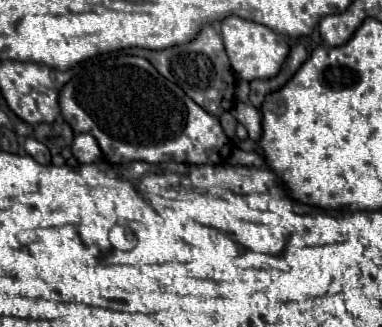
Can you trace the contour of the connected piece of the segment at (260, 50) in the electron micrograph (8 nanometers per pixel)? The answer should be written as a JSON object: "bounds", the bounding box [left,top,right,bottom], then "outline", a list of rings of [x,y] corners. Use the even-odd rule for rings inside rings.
{"bounds":[220,16,290,80],"outline":[[[228,16],[220,24],[222,24],[220,32],[222,32],[226,54],[230,58],[234,72],[240,78],[254,80],[254,78],[270,78],[274,74],[278,74],[278,70],[282,68],[282,64],[288,56],[288,48],[290,48],[288,40],[284,36],[278,36],[268,26],[262,26],[262,24],[256,24],[252,20],[244,20],[238,16]]]}

